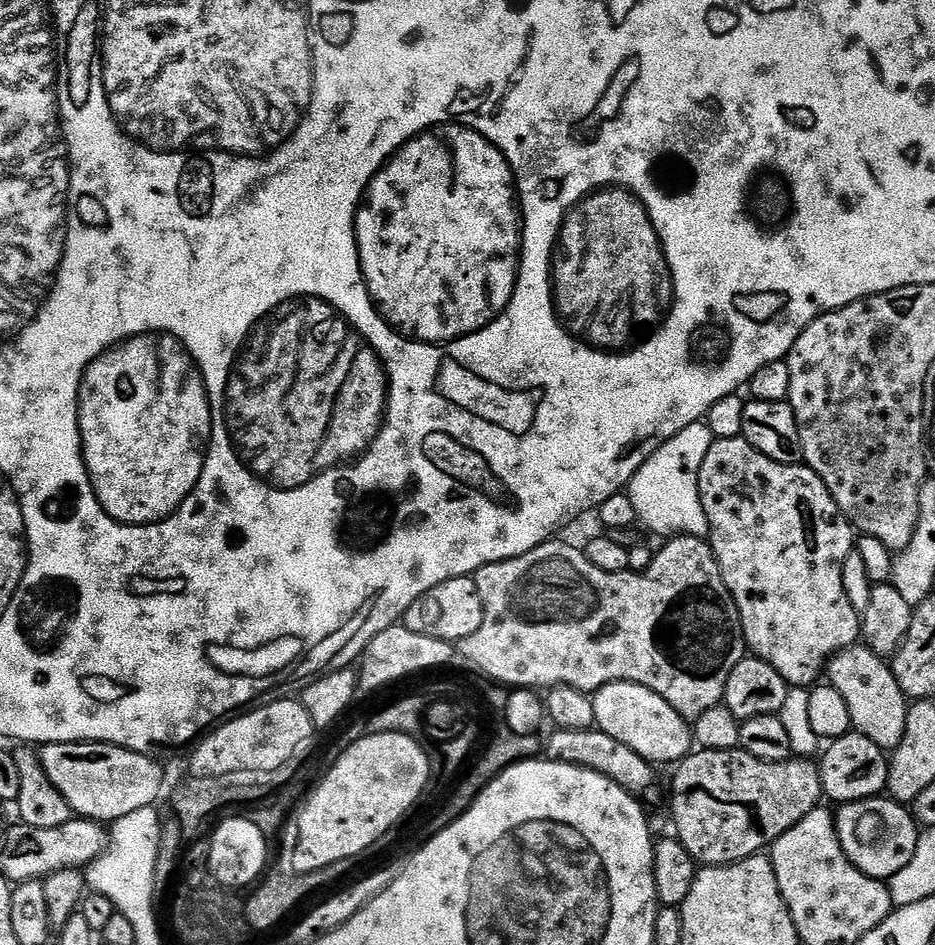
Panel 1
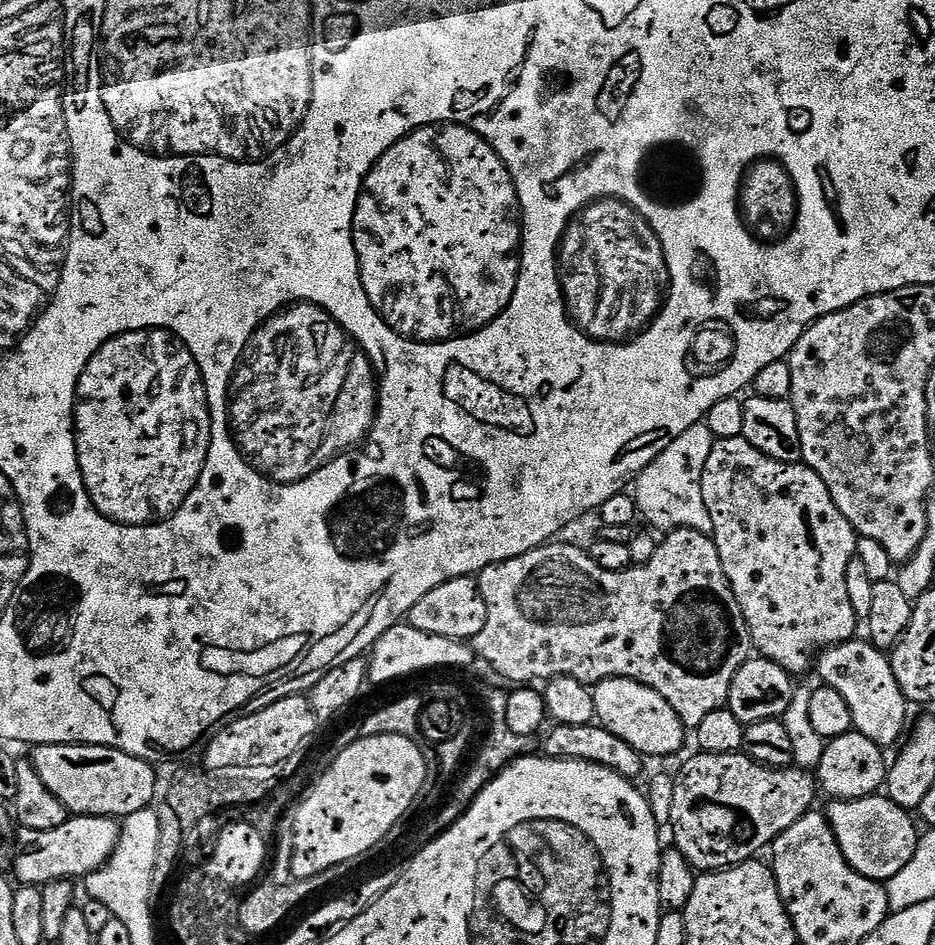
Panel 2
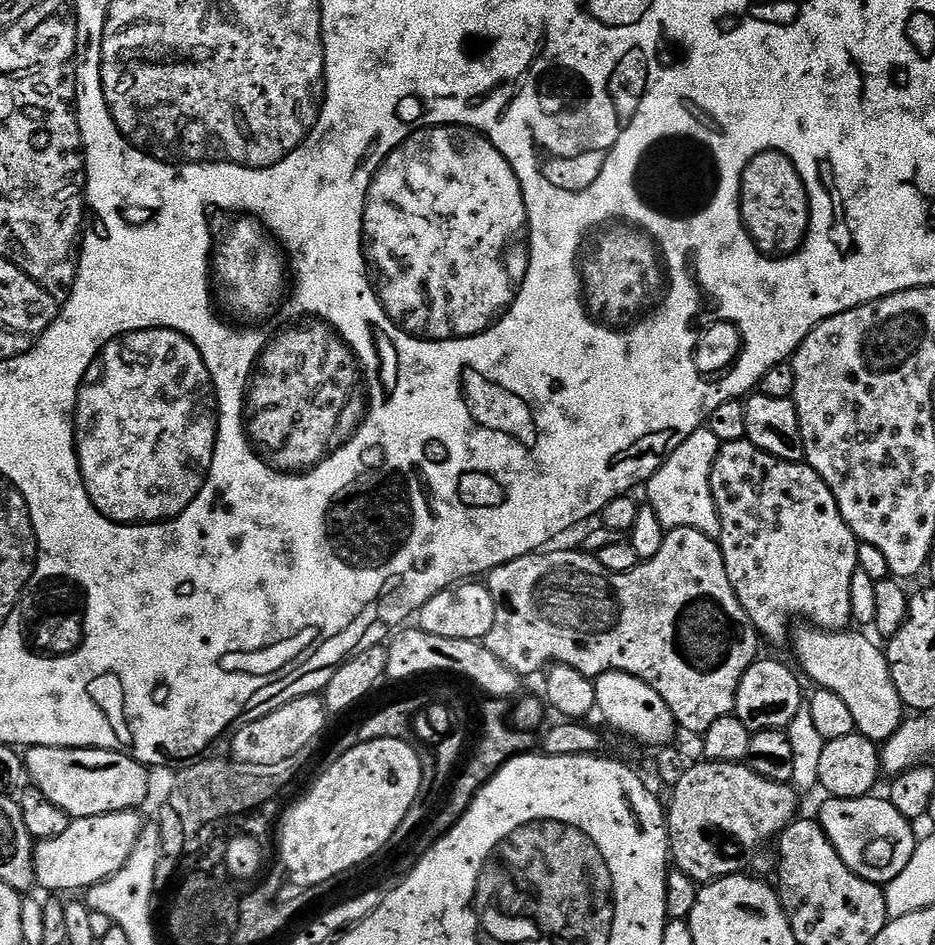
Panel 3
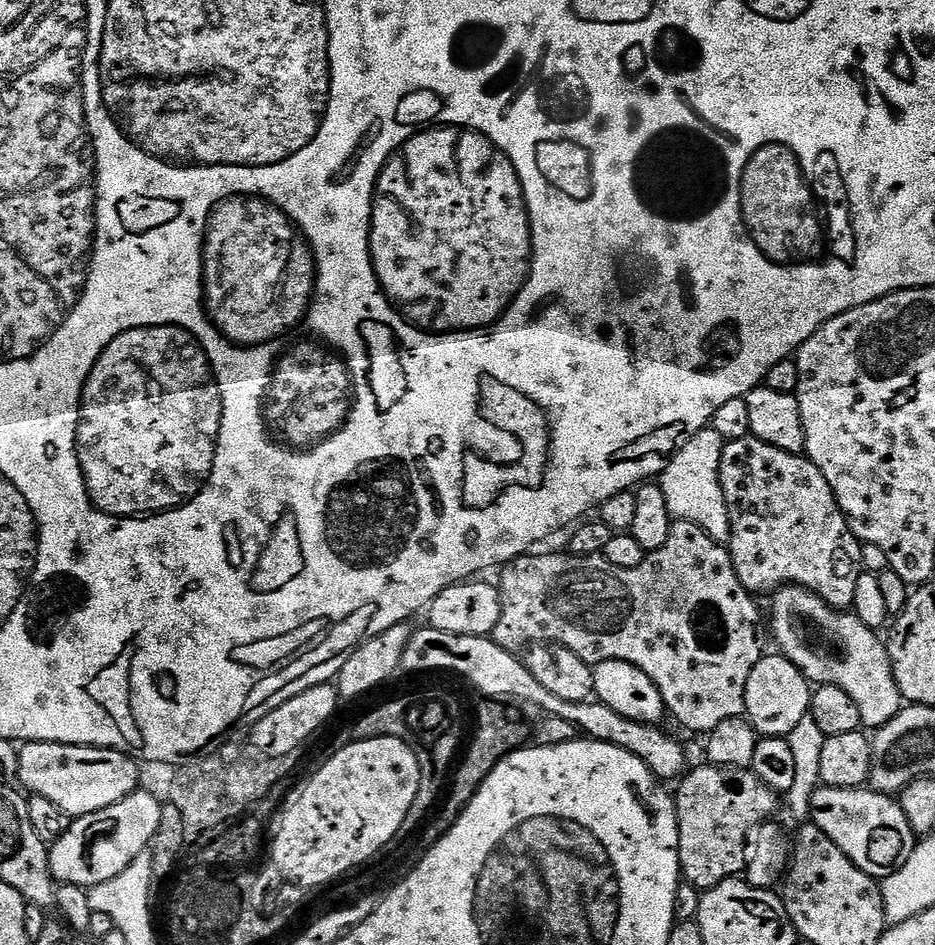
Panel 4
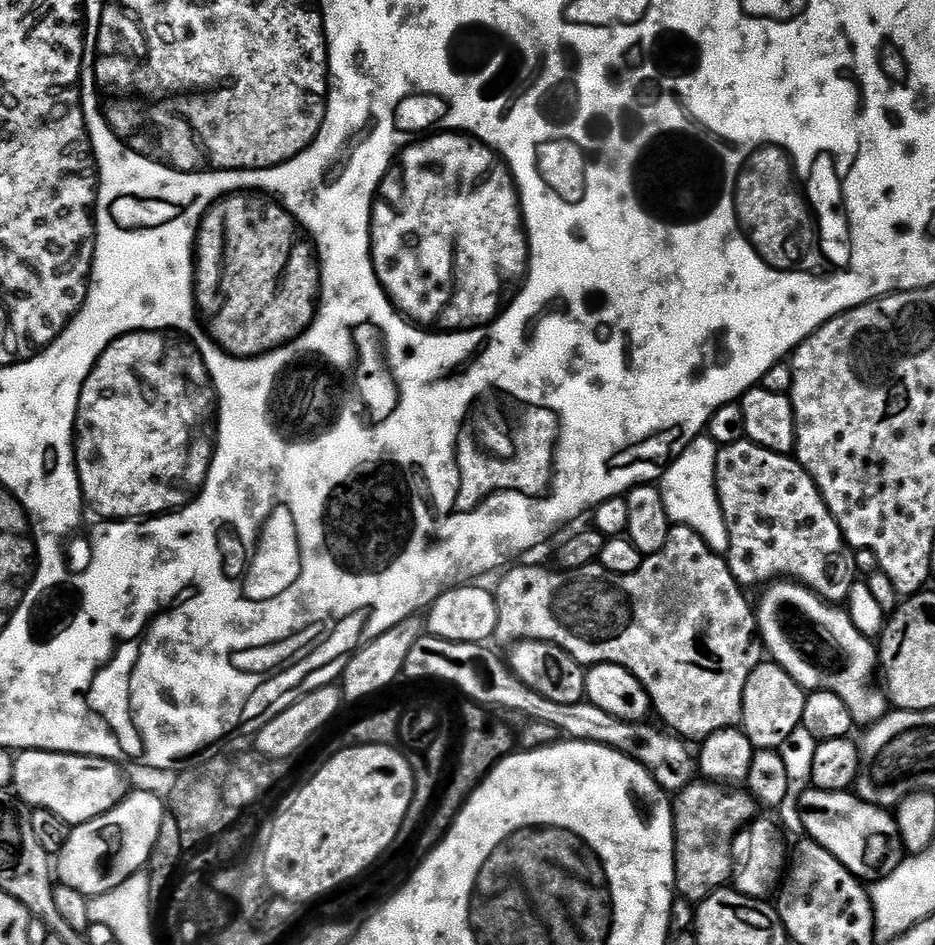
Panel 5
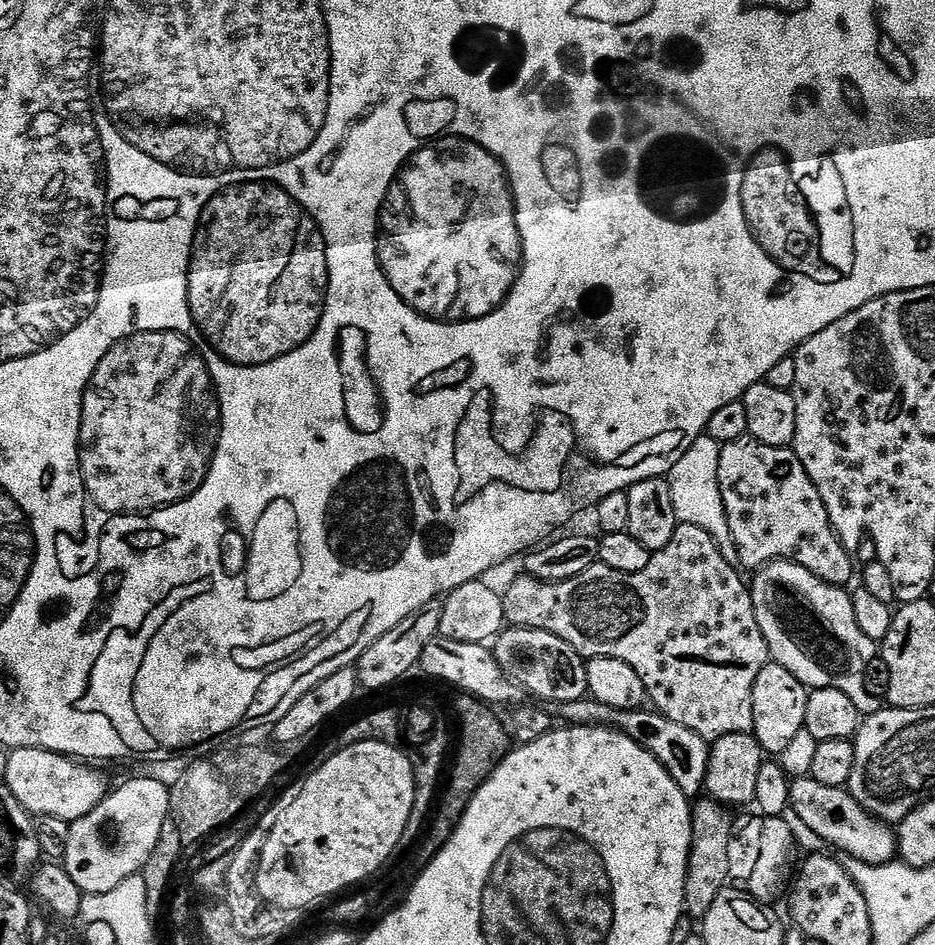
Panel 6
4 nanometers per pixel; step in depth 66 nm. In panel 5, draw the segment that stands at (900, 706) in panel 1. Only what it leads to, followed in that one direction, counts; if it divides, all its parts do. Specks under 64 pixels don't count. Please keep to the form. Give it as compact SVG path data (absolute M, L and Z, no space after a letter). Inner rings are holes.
M792 580L773 581L774 590L772 594L778 596L781 604L788 608L790 603L794 602L793 611L797 611L800 606L804 606L806 612L818 618L820 630L824 636L828 636L822 645L821 640L814 640L815 646L812 646L814 656L828 657L830 666L832 666L832 678L826 678L825 692L838 694L847 704L851 712L852 720L855 725L862 725L862 728L868 728L876 724L890 708L890 702L887 695L880 689L874 687L872 682L874 670L878 668L878 650L875 643L867 636L864 636L849 616L847 609L839 605L830 603L819 596L813 589L807 585Z

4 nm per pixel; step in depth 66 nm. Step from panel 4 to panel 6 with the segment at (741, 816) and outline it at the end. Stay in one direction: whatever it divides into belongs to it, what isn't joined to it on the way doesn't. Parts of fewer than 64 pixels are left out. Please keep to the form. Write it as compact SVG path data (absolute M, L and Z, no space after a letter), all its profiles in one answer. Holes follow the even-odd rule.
M700 798L695 801L690 812L690 831L692 846L688 852L688 880L683 881L684 902L686 912L693 921L703 921L704 915L714 906L714 898L729 883L728 843L734 833L734 824L728 817L729 809L723 804L717 804L711 798Z

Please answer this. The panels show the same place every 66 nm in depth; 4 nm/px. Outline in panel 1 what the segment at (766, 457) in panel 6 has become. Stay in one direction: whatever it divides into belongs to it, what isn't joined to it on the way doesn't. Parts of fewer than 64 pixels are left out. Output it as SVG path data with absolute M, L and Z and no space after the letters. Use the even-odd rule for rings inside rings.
M741 435L725 440L713 439L710 454L706 454L706 462L702 462L702 470L698 474L698 490L702 498L702 506L706 510L707 539L712 545L712 559L718 569L718 580L720 576L719 583L734 605L734 612L738 617L738 628L742 633L742 640L746 648L748 644L747 651L758 657L759 660L765 660L767 664L774 666L774 670L778 670L778 674L782 674L782 678L789 686L815 685L825 675L832 658L845 649L853 647L862 636L861 613L856 612L854 606L850 606L850 598L846 598L846 586L842 586L842 566L849 554L854 551L852 525L840 513L839 506L828 493L824 479L813 468L809 468L803 463L779 464L774 462L770 458L766 458L766 454L762 454L757 448L750 446L750 442L746 442Z

